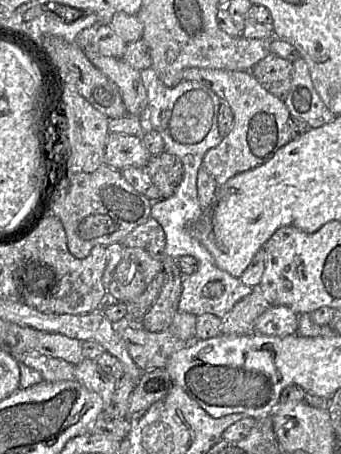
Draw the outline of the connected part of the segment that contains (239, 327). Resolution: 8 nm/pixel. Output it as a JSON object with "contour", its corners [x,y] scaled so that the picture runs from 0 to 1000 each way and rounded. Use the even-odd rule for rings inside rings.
{"contour":[[[760,628],[739,637],[730,650],[698,663],[651,700],[648,736],[736,738],[748,733],[751,703],[792,676],[792,670],[774,656]]]}

